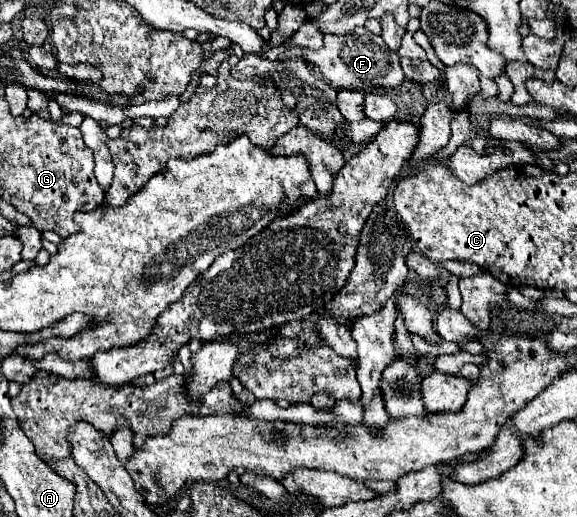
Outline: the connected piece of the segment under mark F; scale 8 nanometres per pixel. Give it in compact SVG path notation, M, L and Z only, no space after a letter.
M356 27L346 35L326 35L324 45L318 51L305 47L288 46L285 57L304 57L306 61L320 67L322 75L332 83L334 89L396 89L404 83L404 71L400 67L400 57L388 49L380 35L370 33L366 27Z

